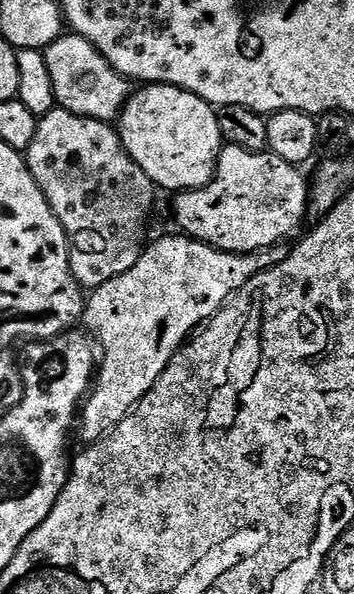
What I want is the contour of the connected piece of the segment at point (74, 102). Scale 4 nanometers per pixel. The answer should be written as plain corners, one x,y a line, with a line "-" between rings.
63,33
43,52
47,70
54,86
56,106
62,111
70,111
79,117
112,124
120,116
131,94
130,80
113,68
82,35

